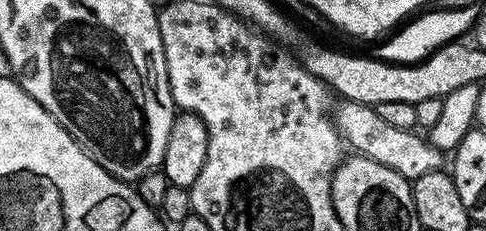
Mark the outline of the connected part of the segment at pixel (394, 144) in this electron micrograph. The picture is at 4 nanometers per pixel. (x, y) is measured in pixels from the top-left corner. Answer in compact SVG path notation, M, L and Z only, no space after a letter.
M349 99L337 102L334 107L334 122L337 131L352 146L351 150L357 155L370 157L370 161L378 161L378 165L386 165L386 169L394 169L402 178L415 181L431 171L441 170L441 151L427 138L424 139L415 130L397 129L383 117L378 117L376 108L368 107L365 103L355 103Z

